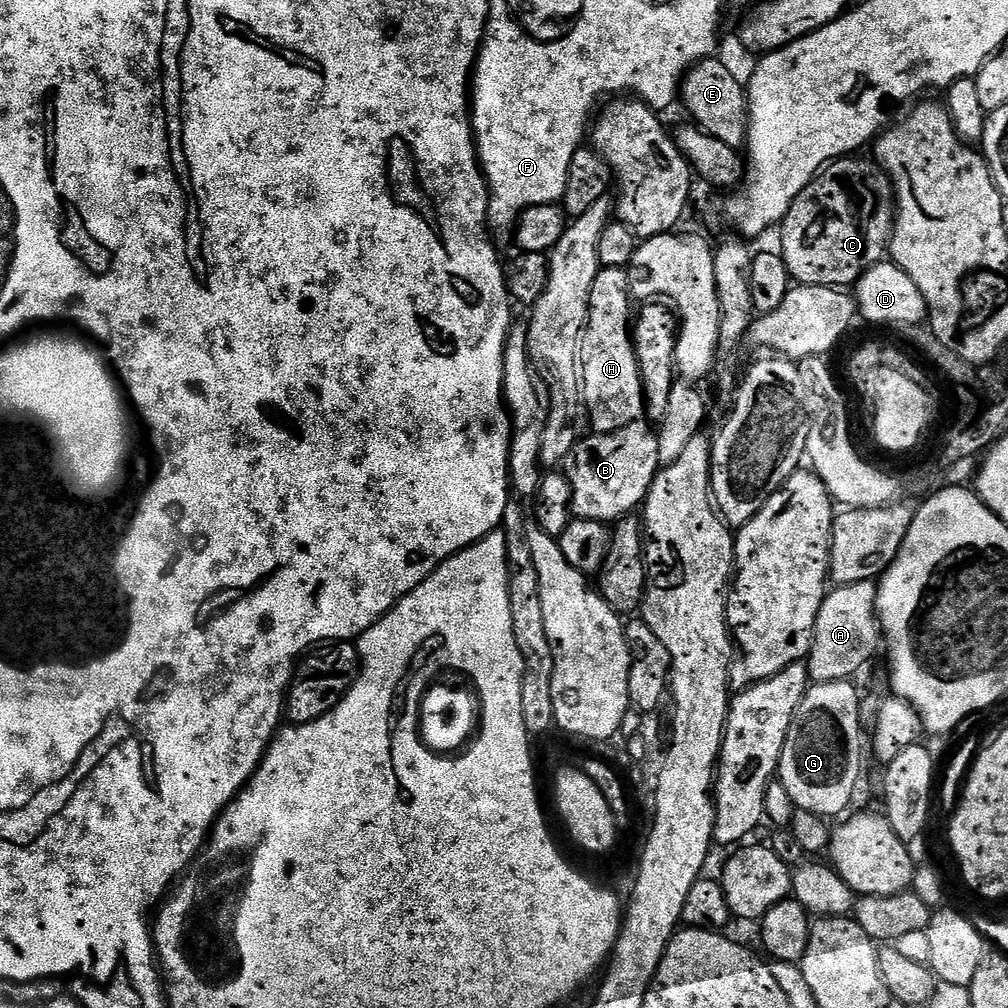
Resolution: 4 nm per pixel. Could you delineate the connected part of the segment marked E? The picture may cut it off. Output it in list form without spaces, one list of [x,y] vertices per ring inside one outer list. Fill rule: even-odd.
[[[705,58],[692,65],[684,73],[684,79],[681,83],[678,93],[679,99],[684,100],[684,108],[689,112],[691,123],[697,128],[702,129],[706,134],[718,138],[718,142],[726,142],[726,146],[737,150],[745,147],[748,139],[748,100],[746,97],[746,88],[743,83],[736,81],[736,76],[717,58]]]

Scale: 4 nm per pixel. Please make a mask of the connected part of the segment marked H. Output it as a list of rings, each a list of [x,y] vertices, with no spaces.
[[[601,267],[600,273],[594,278],[594,286],[590,294],[590,306],[588,307],[588,326],[584,330],[584,335],[580,342],[580,378],[582,381],[582,404],[588,407],[588,420],[592,423],[591,431],[599,434],[601,432],[616,432],[620,428],[625,428],[627,424],[632,424],[645,415],[646,405],[644,402],[644,384],[640,380],[640,367],[636,361],[636,347],[632,344],[632,335],[630,325],[634,320],[634,308],[632,312],[633,297],[628,290],[628,274],[622,268]]]

